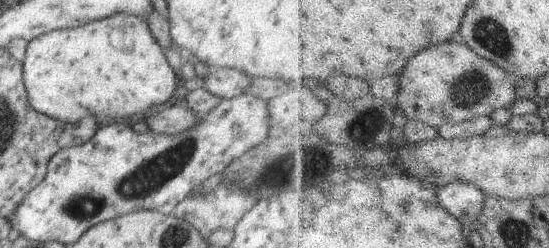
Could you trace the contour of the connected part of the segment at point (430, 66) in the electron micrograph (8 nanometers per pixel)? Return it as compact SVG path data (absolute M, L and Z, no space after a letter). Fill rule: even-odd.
M449 40L439 43L435 47L425 49L409 63L409 69L402 73L402 90L396 103L397 108L410 120L417 120L426 124L442 128L445 124L458 124L481 116L493 115L495 111L510 108L517 103L517 80L506 69L494 61L483 57L467 42Z

